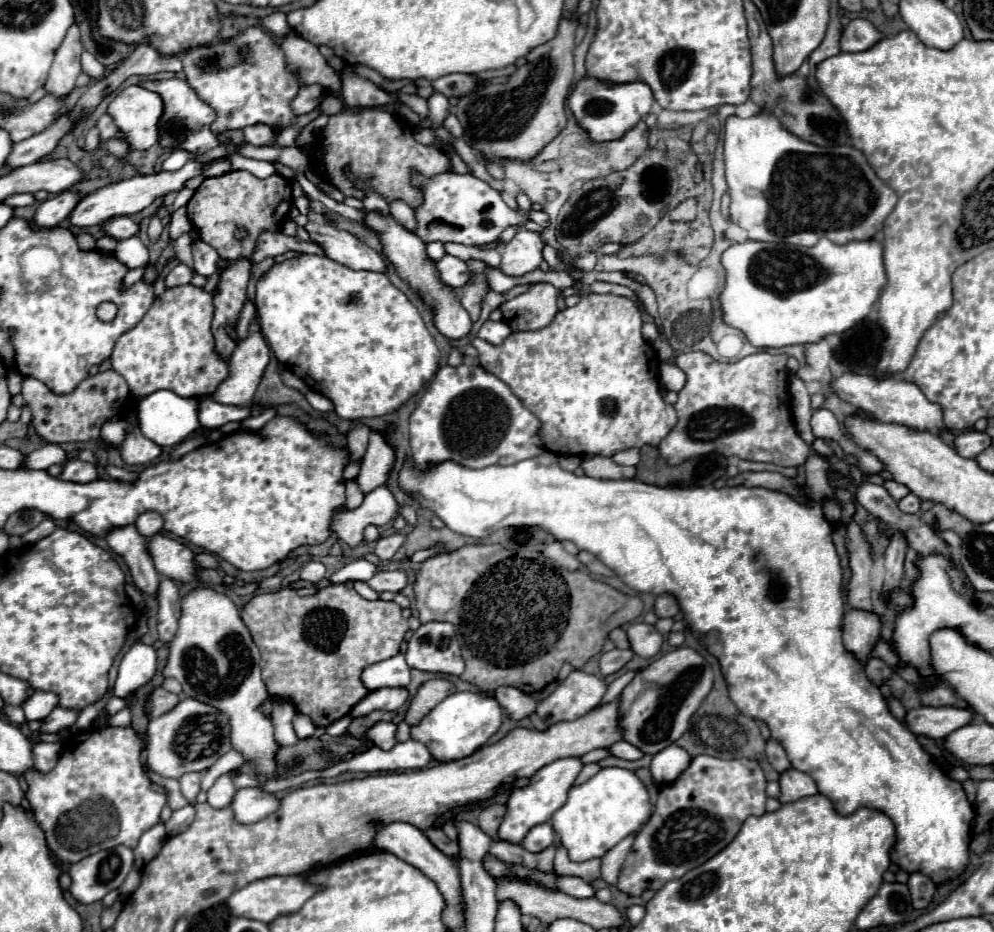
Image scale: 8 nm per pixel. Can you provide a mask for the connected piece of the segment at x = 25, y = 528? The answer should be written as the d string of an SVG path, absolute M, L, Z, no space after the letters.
M24 509L24 511L16 511L8 517L6 525L4 525L4 533L6 535L18 535L22 537L24 533L28 533L30 529L34 529L46 515L38 509Z

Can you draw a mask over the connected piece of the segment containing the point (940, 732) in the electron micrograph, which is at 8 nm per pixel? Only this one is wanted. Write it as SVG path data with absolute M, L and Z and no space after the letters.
M918 707L906 713L906 727L916 735L944 739L958 727L974 721L974 711L958 707Z

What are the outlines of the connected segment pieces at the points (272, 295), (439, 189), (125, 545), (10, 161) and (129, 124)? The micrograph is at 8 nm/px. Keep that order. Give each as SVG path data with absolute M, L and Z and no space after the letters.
M298 255L296 259L288 259L284 263L274 263L256 283L256 315L262 327L262 333L266 335L272 353L276 355L276 359L286 365L288 369L292 369L294 375L298 375L312 391L322 393L324 397L328 397L334 403L334 411L338 417L342 419L362 419L362 417L380 417L380 415L388 415L398 411L408 399L412 399L438 371L438 363L440 363L440 351L432 339L432 335L428 333L418 309L408 301L408 297L390 283L390 279L384 273L376 273L376 271L352 271L346 265L340 265L324 255Z
M446 171L434 177L412 173L410 183L412 187L424 191L424 201L414 209L416 235L424 243L440 241L462 245L488 245L498 241L504 229L522 227L530 219L528 211L508 207L496 189L470 173L460 175L454 171Z
M122 527L118 531L110 531L106 537L110 549L124 559L128 565L128 571L132 575L134 585L144 595L156 595L160 585L160 575L154 569L154 563L150 559L150 553L146 549L146 539L138 535L136 527Z
M66 115L58 117L54 125L50 125L46 131L30 137L30 139L24 139L20 143L14 143L12 145L12 151L6 159L6 165L10 169L18 169L18 167L24 167L24 165L30 165L30 163L36 163L44 157L48 157L54 147L58 145L58 141L72 129L72 123Z
M138 85L126 87L112 99L106 113L112 117L118 131L124 133L124 141L132 151L150 149L152 145L158 143L158 119L162 115L162 99L158 99L158 95L154 95L152 91L146 91L144 87Z

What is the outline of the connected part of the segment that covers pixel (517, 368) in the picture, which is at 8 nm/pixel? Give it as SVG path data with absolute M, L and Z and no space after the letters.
M586 293L582 295L582 299L574 305L568 307L564 311L558 311L556 319L552 321L552 325L538 329L538 331L520 331L520 333L512 333L504 345L494 347L482 339L472 339L472 345L478 349L480 353L480 363L484 369L488 369L492 375L496 375L500 381L504 381L512 393L524 403L526 409L530 409L538 419L540 419L540 439L544 443L544 447L550 453L556 455L614 455L616 451L622 449L630 449L630 447L642 447L642 445L658 445L674 427L676 423L676 411L672 405L668 405L664 399L660 399L660 385L658 385L658 355L654 353L651 343L642 337L642 315L636 309L634 301L628 297L620 297L614 293L606 293L606 295L596 295L596 293Z

